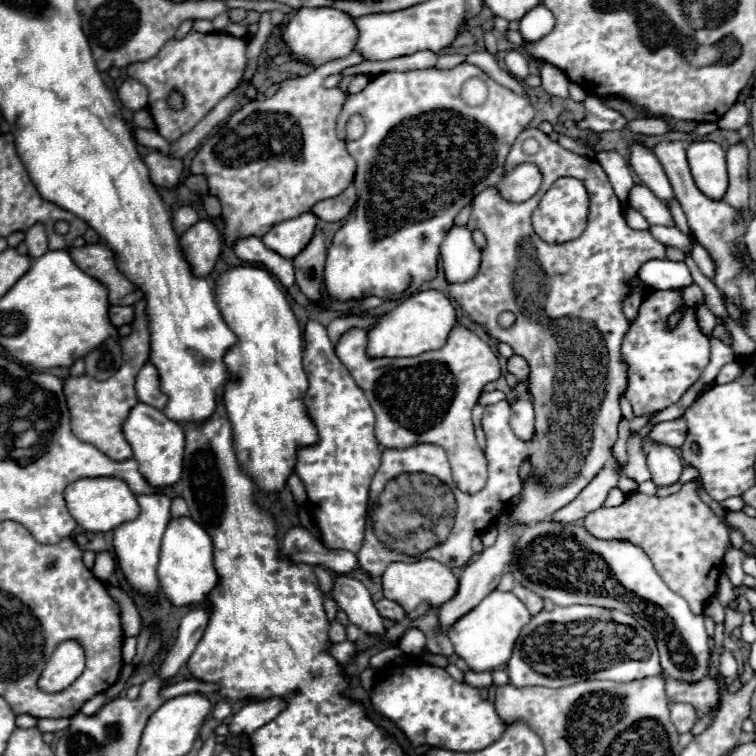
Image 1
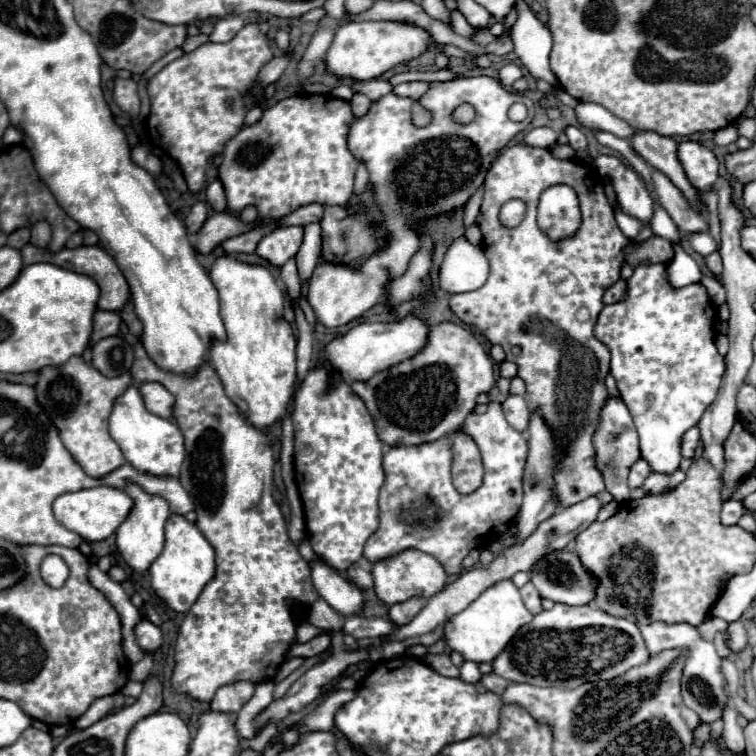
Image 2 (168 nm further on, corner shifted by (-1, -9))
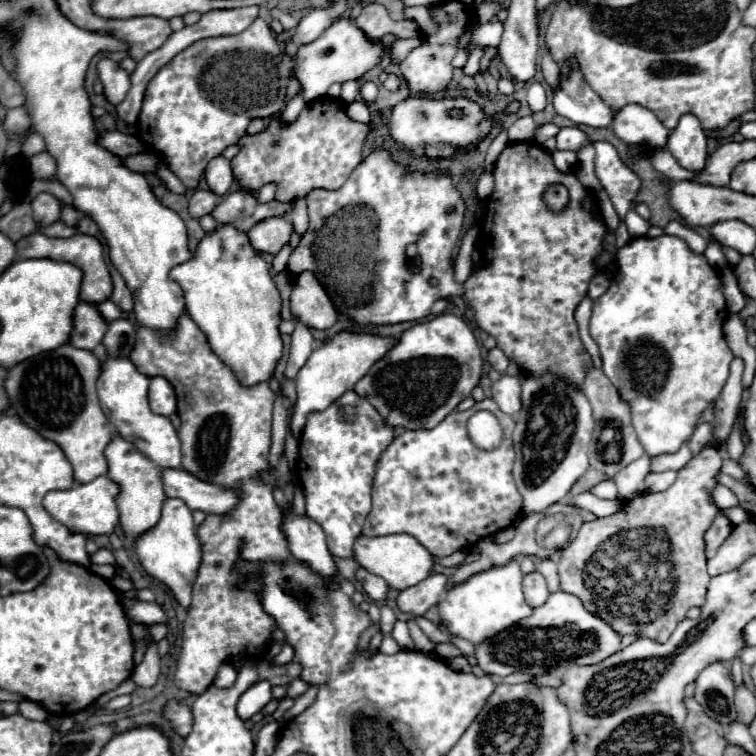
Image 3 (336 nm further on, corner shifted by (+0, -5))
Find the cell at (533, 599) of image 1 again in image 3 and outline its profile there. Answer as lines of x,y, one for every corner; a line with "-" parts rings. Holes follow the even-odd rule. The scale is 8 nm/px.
534,571
534,573
528,573
522,581
522,589
524,589
524,597
526,597
526,603
530,607
540,607
546,603
548,599
548,589
546,589
546,579

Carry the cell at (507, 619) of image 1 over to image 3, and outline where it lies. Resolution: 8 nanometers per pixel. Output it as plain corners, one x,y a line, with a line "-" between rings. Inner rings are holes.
512,559
512,563
504,567
492,567
480,575
472,575
472,579
460,585
452,585
452,589
448,589
444,599
438,603
442,625
446,625
450,635
480,645
496,633
508,629
512,623
532,615
532,607
528,607
522,595
522,577
518,559

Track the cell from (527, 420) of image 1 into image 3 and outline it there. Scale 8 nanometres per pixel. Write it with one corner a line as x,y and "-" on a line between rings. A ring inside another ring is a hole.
502,375
496,383
492,383
492,397
504,413
508,413
508,415
518,413
522,407
522,403
520,403
520,381
516,377

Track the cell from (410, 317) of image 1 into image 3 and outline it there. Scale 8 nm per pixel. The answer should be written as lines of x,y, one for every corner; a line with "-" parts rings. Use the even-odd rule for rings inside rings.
340,331
332,339
322,343
322,347
316,347
296,377
298,399
296,399
294,415
290,421
292,435
294,437
300,435
308,413
324,411
344,391
354,387
356,381
368,373
372,363
380,361
396,343
398,343
396,337
382,337
376,333
360,333
360,331

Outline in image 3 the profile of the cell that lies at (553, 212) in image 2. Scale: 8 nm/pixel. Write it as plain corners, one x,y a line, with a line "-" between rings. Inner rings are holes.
548,185
544,191
544,203
552,213
562,213
568,207
568,189
564,185

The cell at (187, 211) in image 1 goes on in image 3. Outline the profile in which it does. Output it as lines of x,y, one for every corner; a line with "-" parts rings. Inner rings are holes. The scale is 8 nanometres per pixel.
198,189
194,191
194,195
190,197
190,207
188,207
188,213
194,217
194,219
200,219
208,213
214,211
218,203
218,197
212,195
212,191
204,191
204,189

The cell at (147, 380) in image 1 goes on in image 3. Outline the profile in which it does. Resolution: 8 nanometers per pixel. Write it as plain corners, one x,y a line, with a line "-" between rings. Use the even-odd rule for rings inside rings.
150,379
148,387
148,399
150,399
150,409
158,415
172,415
176,413
176,395
172,391
172,385
166,379

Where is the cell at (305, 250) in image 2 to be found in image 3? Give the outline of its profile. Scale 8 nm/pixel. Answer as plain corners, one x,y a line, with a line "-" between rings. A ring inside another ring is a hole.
294,199
292,201
292,223
294,231
302,237
308,229
308,211
306,211
306,199

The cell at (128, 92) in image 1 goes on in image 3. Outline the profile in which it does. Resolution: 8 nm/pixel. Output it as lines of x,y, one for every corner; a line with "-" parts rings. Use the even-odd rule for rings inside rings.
102,59
96,69
98,69
98,77
100,77
102,85
104,85
106,99
112,105
118,105
126,97
126,93
130,89
128,73
118,63
114,63
112,59

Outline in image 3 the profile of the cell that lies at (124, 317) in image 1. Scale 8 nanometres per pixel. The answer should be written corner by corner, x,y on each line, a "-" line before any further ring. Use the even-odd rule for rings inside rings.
78,303
74,311
74,331
70,337
70,345
78,349
98,349
104,333
108,331
108,323
92,303

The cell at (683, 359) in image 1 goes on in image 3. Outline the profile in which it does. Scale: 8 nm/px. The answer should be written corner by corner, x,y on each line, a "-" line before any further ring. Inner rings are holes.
660,235
660,237
638,237
638,239
632,239
626,247
618,249
616,253
616,275
612,279
612,285
610,289
598,297
594,301
594,307
592,307
592,317
590,317
590,335
594,337
594,341
598,343
600,347
600,353
602,353
602,371
604,375
612,381
612,385
620,391
622,399
628,401
630,409
632,409
632,423
634,423
634,429
636,429
636,435
638,435
638,441
640,445
644,447
644,451
650,455
650,457
656,457
656,455
664,455
664,453
676,453
684,441
690,439
696,423
698,423
698,417
700,413
720,395
726,379
728,379
728,365
730,361
734,359
732,351
728,349
726,345
726,339
724,339
724,333
722,333
722,325
728,317
728,311
726,311
726,301
724,301
724,295
722,295
722,281
720,281
720,275
714,271
714,267
708,265
706,257
704,255
696,255
688,249
688,245
678,239
678,237
672,237
672,235

